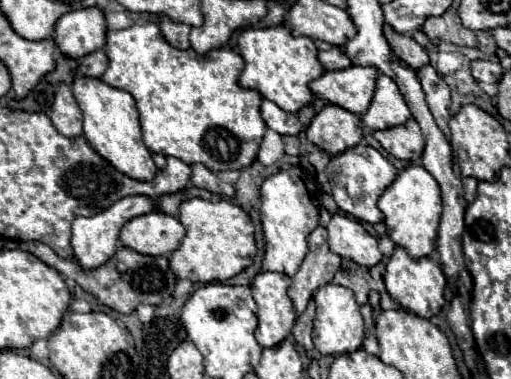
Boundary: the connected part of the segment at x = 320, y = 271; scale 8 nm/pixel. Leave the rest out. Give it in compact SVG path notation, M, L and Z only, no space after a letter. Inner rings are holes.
M323 227L313 229L311 235L307 237L307 243L309 243L309 251L299 271L293 275L289 287L289 297L293 301L297 317L305 311L307 301L317 293L317 289L321 289L333 279L335 271L341 265L341 257L329 251L327 231Z

